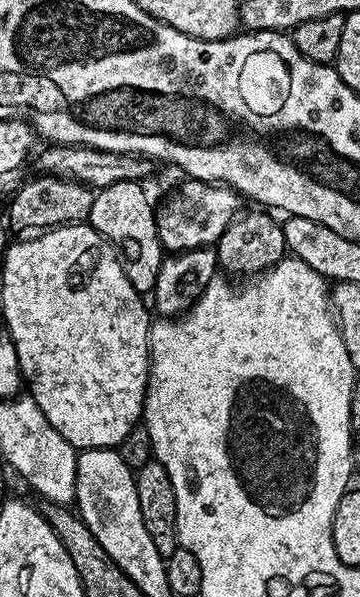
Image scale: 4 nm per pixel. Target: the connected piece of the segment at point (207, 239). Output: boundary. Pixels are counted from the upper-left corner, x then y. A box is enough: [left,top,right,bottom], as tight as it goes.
[155,179,241,253]

